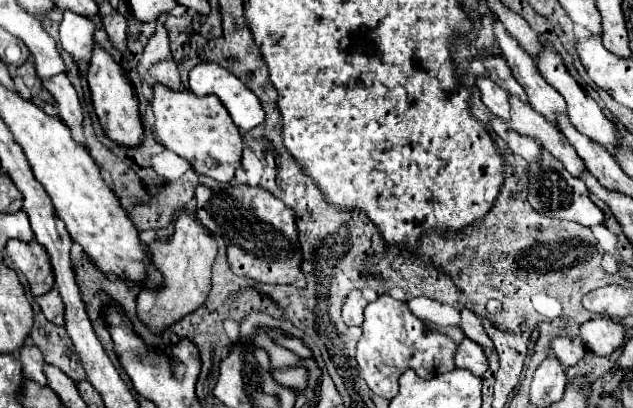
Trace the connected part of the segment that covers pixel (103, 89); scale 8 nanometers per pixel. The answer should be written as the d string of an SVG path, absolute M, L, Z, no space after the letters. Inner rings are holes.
M98 43L94 45L86 79L88 79L88 85L90 85L94 111L100 119L100 125L102 125L104 133L112 141L122 143L126 147L138 145L140 139L142 139L142 121L140 121L140 111L138 111L138 97L134 93L134 87L128 79L128 73L124 71L124 67L120 63L116 63L112 59L112 55L108 55Z

